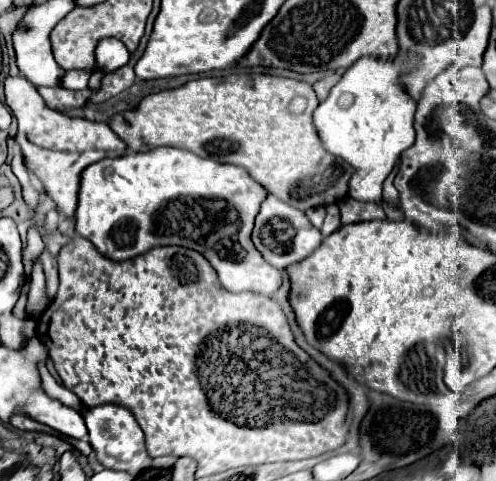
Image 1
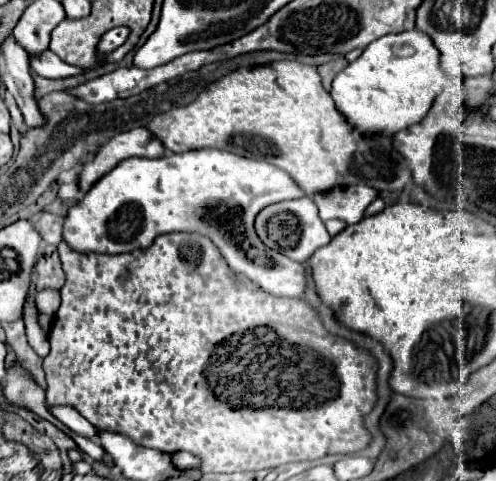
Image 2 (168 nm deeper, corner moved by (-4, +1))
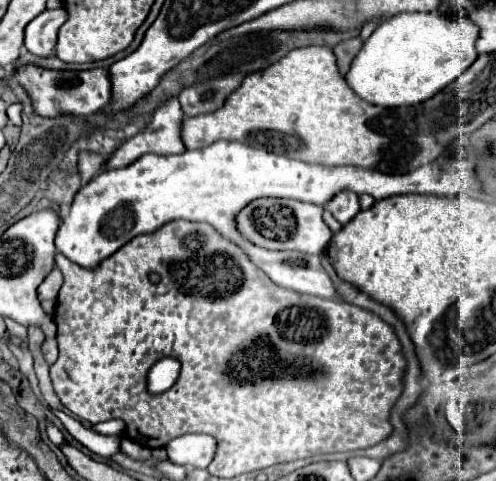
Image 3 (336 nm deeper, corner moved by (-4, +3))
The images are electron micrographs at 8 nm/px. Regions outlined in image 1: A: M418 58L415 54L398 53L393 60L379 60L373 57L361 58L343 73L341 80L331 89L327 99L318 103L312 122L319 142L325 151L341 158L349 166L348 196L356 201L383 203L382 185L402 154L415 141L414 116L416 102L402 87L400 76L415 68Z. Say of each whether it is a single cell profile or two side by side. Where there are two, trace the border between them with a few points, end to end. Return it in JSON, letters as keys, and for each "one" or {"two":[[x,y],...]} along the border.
{"A":"one"}

